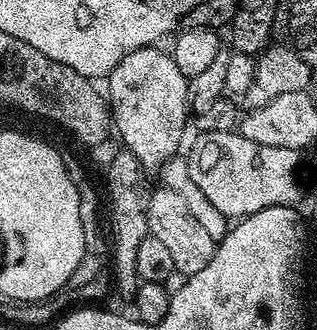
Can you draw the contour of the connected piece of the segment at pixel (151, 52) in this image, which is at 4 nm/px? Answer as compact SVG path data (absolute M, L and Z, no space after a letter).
M156 45L144 46L119 60L115 68L107 75L109 90L107 101L111 111L111 122L115 134L122 138L124 149L130 150L139 160L139 164L149 172L156 171L169 158L178 153L181 146L181 129L185 126L185 117L190 117L189 79L179 72L172 53L165 54Z

